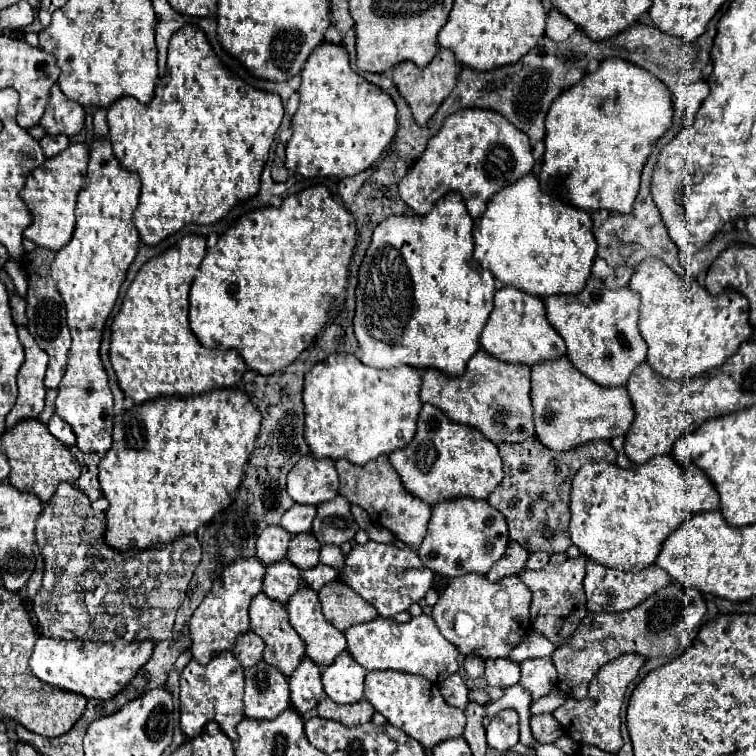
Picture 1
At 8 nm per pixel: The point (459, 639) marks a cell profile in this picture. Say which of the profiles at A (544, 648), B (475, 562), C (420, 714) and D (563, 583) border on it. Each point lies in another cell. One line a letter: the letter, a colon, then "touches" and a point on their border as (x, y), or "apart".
A: touches (519, 642)
B: touches (467, 574)
C: apart
D: touches (530, 601)

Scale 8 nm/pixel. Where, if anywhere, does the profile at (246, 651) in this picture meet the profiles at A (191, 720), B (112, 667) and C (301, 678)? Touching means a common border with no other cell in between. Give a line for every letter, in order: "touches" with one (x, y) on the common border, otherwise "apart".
A: touches (237, 659)
B: apart
C: apart

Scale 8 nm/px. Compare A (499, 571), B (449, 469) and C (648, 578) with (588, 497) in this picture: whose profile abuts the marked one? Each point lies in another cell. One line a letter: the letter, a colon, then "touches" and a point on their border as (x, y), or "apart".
A: apart
B: apart
C: touches (617, 568)

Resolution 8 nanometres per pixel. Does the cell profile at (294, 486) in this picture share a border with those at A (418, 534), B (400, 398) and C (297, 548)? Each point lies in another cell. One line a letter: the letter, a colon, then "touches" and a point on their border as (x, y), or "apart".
A: touches (338, 477)
B: touches (321, 458)
C: apart

